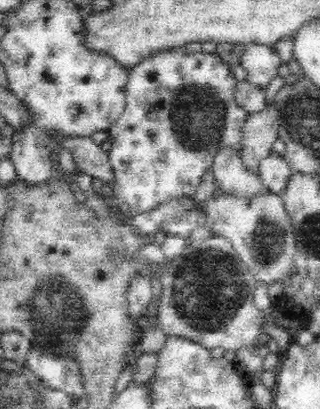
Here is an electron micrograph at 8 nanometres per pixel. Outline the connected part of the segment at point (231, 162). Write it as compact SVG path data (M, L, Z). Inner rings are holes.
M222 144L212 156L212 168L218 183L228 193L248 193L252 195L259 192L259 180L247 174L238 159L238 150L229 144Z

